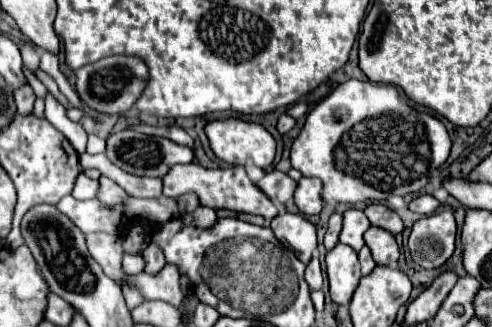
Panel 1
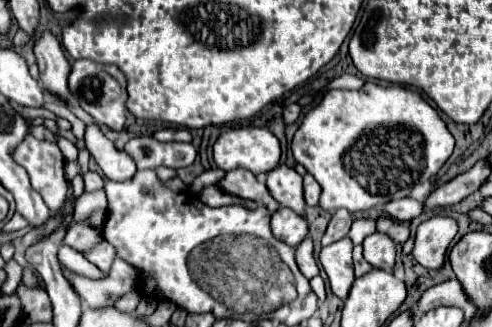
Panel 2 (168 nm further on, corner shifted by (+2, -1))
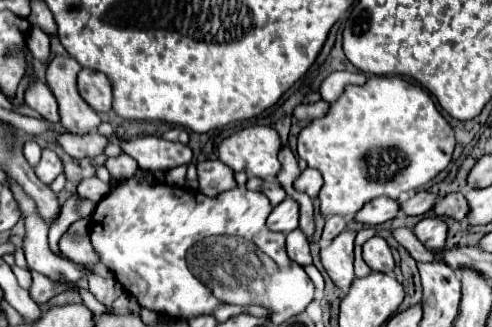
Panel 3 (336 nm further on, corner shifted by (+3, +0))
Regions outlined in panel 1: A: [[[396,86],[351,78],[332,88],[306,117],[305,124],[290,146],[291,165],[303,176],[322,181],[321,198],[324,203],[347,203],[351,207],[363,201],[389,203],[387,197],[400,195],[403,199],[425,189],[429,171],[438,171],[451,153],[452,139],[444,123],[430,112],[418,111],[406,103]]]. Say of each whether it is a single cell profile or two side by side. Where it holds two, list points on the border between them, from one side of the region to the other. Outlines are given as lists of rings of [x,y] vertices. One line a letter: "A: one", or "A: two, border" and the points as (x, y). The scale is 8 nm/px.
A: one

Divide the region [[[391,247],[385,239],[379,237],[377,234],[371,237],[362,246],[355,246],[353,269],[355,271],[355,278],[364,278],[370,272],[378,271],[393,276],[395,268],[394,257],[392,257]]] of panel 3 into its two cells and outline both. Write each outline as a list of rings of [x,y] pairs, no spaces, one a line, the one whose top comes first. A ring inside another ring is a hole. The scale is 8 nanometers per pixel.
[[[377,234],[371,237],[361,246],[363,259],[371,269],[371,272],[378,271],[393,276],[395,268],[394,257],[391,247],[385,239]]]
[[[355,246],[353,269],[355,278],[364,278],[371,272],[363,259],[361,246]]]

